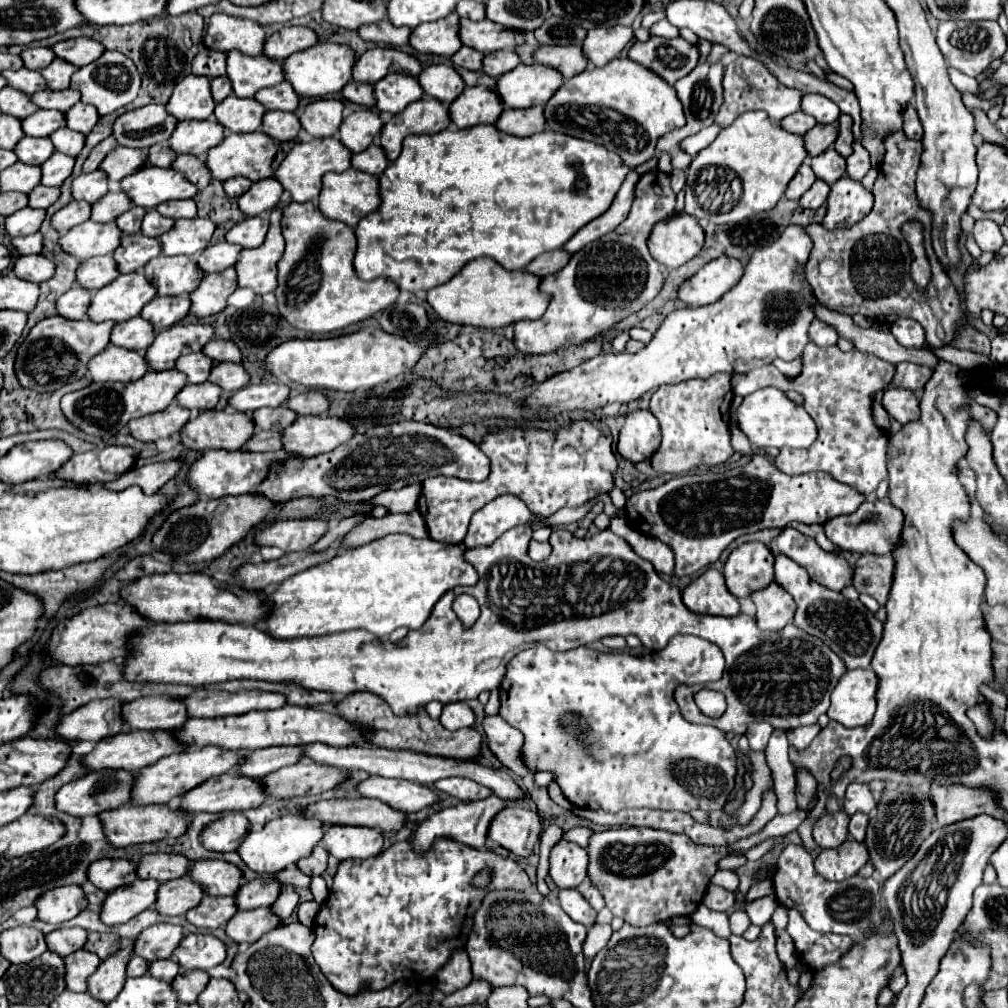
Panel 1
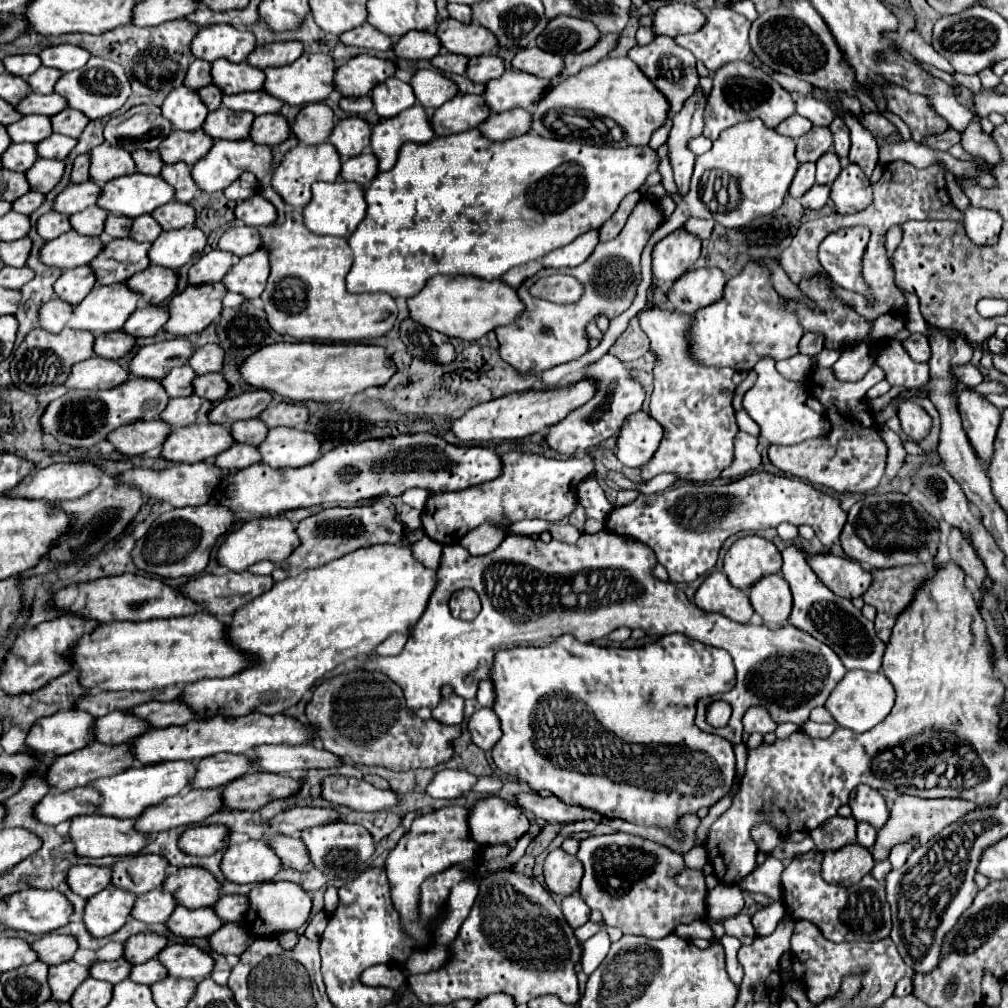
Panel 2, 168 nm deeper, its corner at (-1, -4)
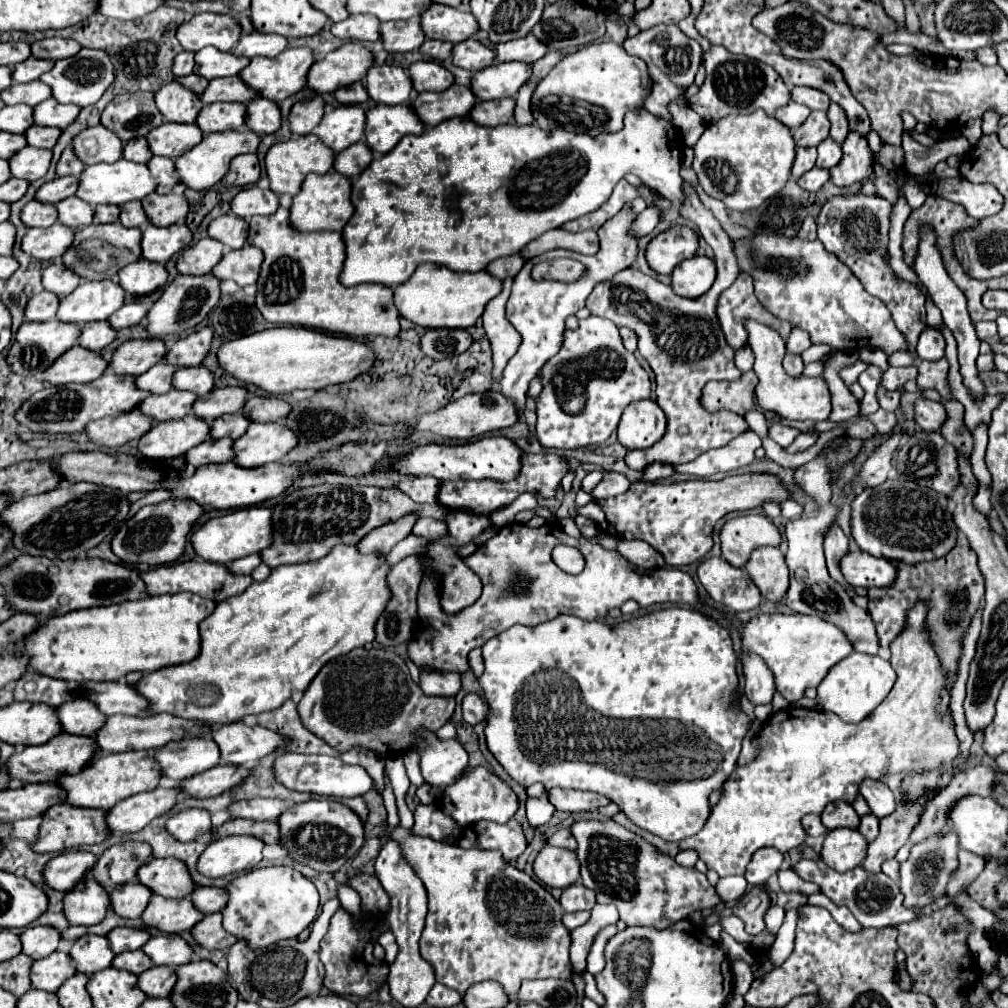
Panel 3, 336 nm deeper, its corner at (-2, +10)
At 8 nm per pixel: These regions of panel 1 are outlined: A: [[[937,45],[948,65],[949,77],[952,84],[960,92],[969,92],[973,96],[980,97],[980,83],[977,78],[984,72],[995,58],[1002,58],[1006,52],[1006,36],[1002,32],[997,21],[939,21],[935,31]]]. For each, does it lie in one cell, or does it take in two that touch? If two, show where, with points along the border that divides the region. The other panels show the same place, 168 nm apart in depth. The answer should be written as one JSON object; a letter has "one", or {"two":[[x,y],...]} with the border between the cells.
{"A":{"two":[[948,67],[955,67],[964,74],[974,78]]}}

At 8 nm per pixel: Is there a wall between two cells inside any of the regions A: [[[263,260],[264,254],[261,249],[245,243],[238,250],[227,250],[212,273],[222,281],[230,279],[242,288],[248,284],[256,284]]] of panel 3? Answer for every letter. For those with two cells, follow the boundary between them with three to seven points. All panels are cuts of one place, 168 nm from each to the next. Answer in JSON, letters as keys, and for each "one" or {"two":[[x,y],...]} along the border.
{"A":"one"}

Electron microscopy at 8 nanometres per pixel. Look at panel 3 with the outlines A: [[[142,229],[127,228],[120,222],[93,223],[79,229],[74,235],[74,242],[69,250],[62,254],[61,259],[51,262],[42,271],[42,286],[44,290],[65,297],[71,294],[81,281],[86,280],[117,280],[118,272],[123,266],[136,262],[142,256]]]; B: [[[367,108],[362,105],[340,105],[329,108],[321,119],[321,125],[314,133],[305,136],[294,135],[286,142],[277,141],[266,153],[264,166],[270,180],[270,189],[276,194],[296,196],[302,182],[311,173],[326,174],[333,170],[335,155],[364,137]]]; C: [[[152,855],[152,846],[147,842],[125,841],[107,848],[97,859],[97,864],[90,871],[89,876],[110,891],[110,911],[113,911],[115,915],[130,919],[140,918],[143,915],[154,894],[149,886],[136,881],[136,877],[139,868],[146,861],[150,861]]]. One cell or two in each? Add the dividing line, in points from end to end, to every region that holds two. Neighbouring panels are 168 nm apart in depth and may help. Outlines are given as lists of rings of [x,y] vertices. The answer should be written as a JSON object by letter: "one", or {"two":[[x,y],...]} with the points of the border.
{"A":{"two":[[59,259],[71,268],[82,280]]},"B":{"two":[[313,133],[325,143],[336,152]]},"C":{"two":[[135,881],[121,883],[109,890]]}}

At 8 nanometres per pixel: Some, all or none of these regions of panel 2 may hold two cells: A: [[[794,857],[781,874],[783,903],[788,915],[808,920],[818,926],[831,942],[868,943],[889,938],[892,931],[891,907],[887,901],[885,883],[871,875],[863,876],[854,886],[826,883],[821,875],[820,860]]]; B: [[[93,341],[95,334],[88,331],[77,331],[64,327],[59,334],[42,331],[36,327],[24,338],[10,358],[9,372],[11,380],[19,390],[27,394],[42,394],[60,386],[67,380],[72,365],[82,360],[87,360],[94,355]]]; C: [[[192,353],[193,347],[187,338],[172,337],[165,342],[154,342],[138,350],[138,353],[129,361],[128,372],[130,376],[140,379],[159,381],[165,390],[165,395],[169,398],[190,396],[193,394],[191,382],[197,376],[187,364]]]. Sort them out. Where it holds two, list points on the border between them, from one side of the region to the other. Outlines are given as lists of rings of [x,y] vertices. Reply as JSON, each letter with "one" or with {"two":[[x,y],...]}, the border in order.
{"A":"one","B":"one","C":{"two":[[186,363],[174,367],[159,381]]}}

